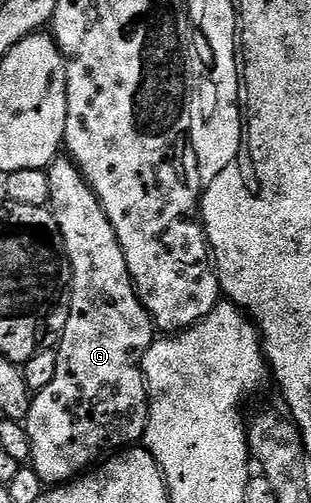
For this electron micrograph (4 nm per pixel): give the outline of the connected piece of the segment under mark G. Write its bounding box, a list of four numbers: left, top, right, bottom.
[24,158,156,486]

